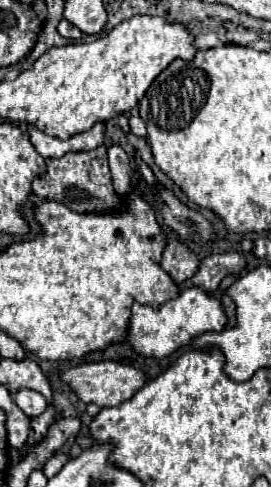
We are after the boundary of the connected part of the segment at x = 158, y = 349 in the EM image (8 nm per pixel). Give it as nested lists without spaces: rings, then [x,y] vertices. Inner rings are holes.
[[[189,287],[179,293],[179,297],[163,303],[159,309],[151,305],[131,305],[131,319],[127,327],[127,343],[133,351],[143,357],[167,357],[175,349],[189,345],[189,341],[207,331],[221,331],[227,325],[227,315],[217,297],[209,297],[207,291],[199,287]]]

